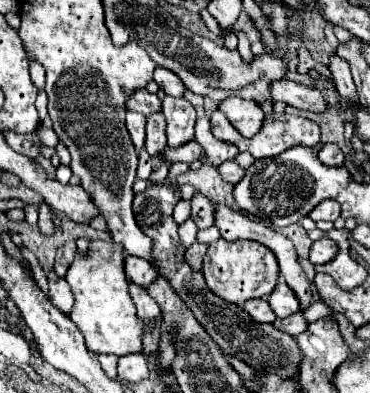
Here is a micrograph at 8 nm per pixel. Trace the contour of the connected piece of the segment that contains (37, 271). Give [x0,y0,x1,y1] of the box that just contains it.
[20,247,49,299]

